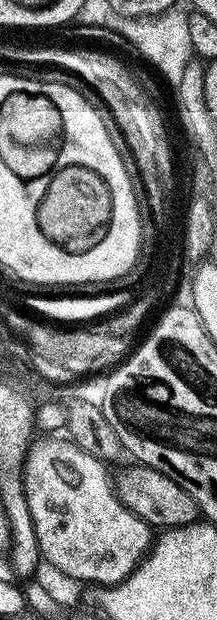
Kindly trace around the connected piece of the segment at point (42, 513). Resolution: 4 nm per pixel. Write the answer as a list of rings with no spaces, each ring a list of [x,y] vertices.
[[[37,438],[29,445],[25,456],[23,479],[25,497],[31,510],[31,522],[35,526],[37,542],[44,561],[71,579],[100,586],[121,584],[137,569],[151,547],[151,525],[143,522],[120,498],[107,469],[106,461],[84,452],[72,439]]]

